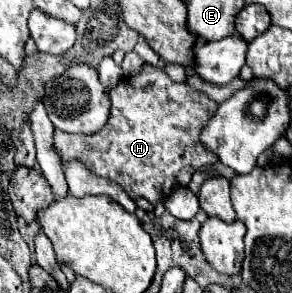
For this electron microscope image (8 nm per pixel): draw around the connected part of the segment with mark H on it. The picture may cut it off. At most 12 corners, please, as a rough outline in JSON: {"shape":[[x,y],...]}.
{"shape":[[145,64],[63,160],[151,204],[217,162],[217,102]]}

